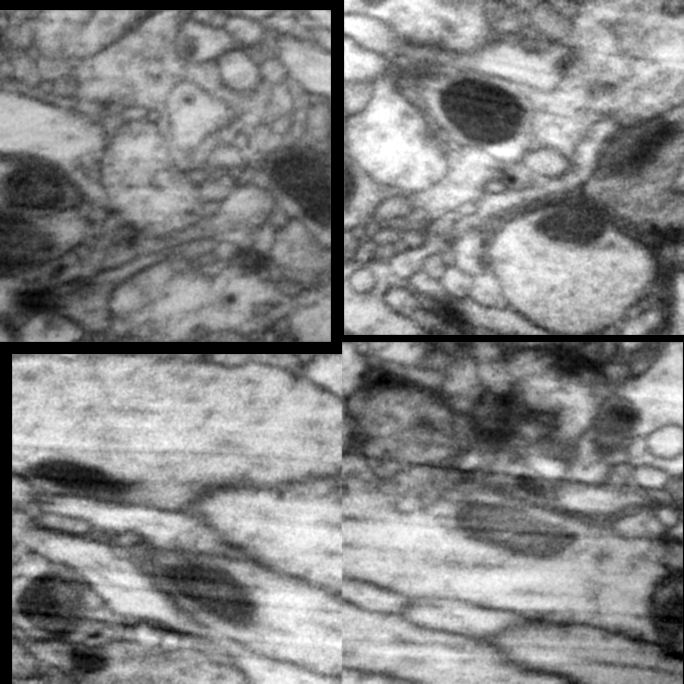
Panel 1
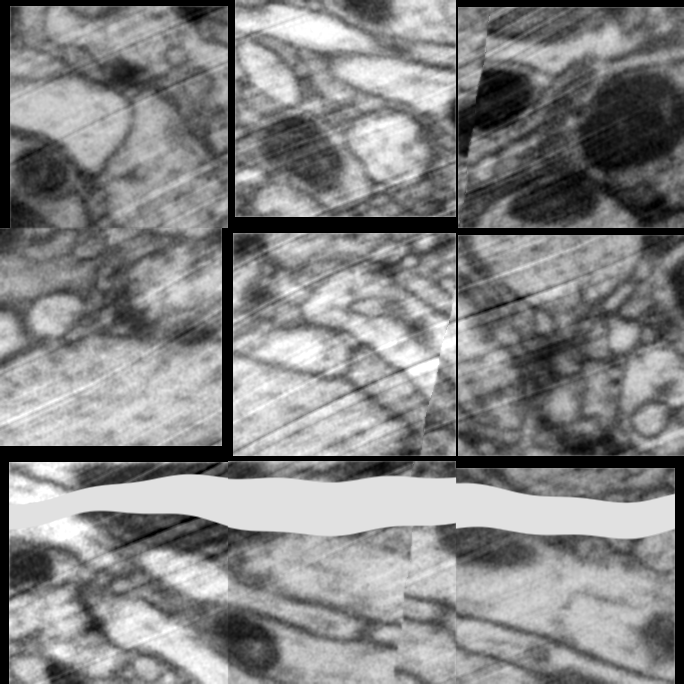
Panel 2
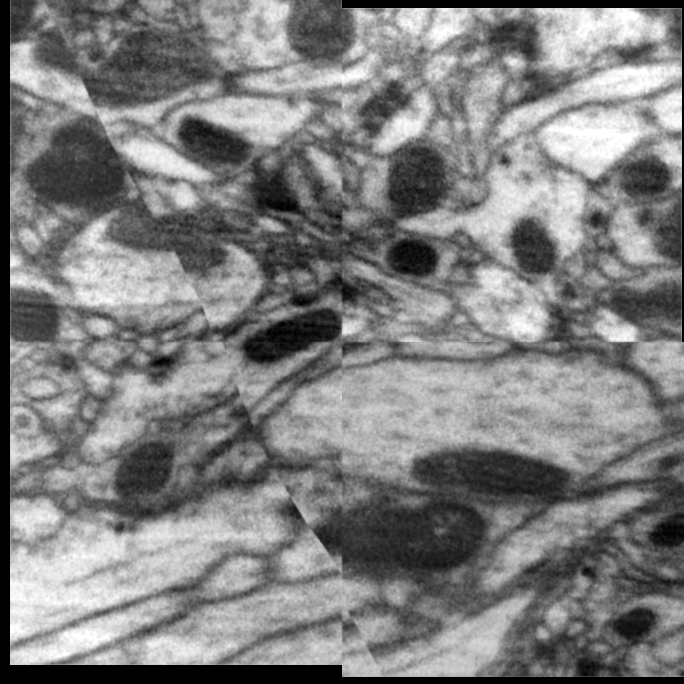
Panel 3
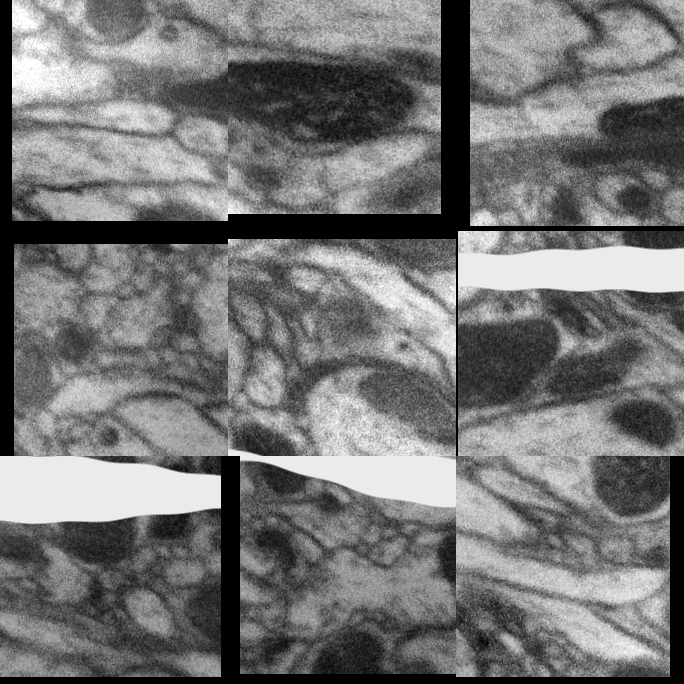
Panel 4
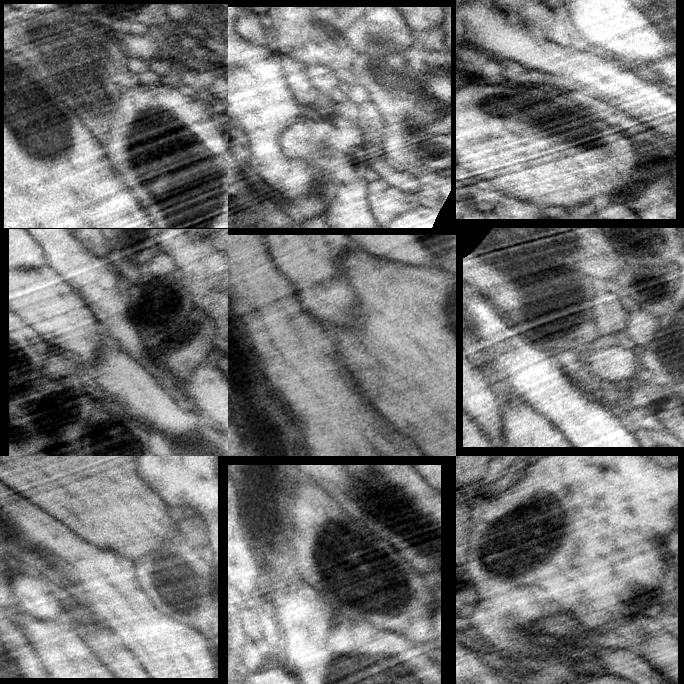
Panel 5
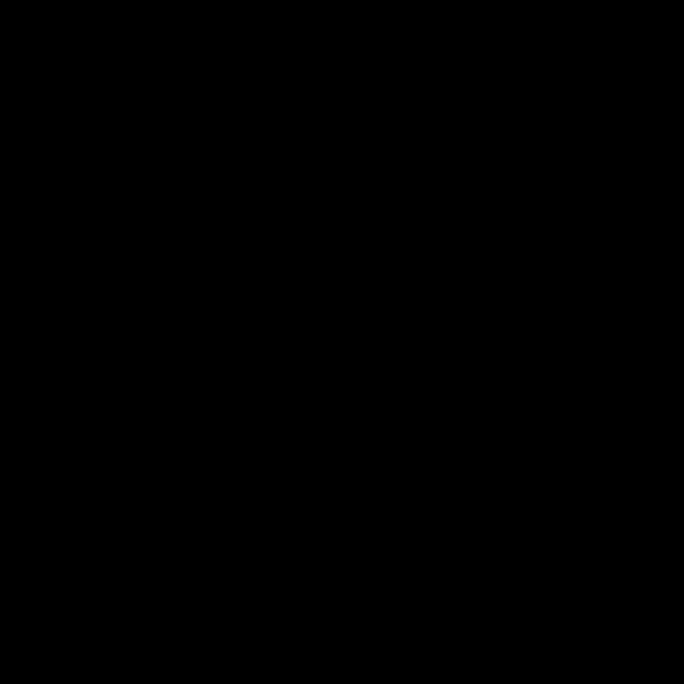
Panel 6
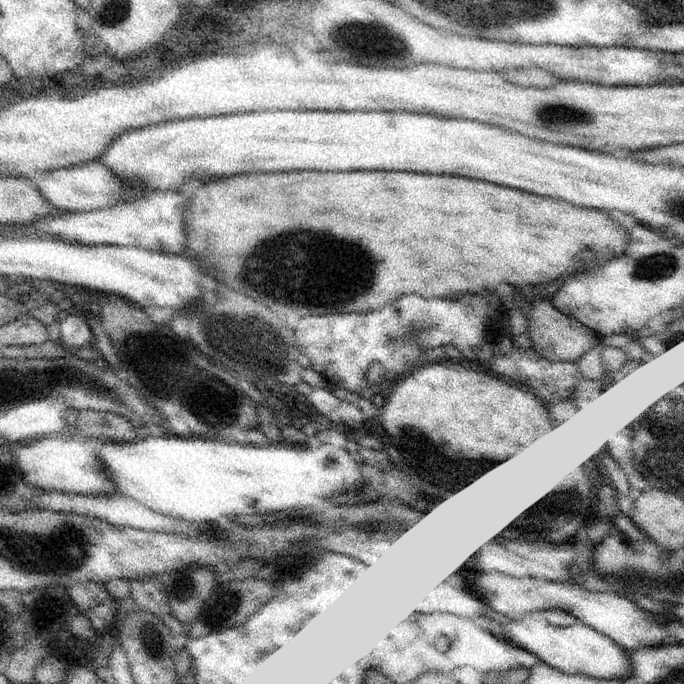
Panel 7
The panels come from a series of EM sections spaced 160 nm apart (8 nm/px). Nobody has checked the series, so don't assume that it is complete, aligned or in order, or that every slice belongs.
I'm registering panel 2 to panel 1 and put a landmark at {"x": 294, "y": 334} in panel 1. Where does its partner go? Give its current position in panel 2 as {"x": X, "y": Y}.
{"x": 300, "y": 322}

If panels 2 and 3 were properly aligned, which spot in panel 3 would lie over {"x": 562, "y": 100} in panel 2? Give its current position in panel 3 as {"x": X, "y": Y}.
{"x": 144, "y": 152}

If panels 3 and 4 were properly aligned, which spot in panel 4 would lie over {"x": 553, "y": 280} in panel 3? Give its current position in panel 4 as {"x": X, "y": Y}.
{"x": 95, "y": 561}

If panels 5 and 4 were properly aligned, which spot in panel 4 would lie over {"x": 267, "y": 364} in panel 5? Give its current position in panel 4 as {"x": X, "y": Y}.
{"x": 538, "y": 143}

